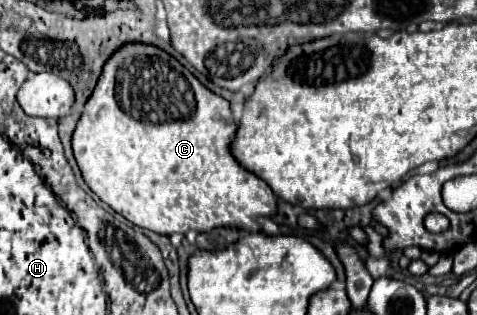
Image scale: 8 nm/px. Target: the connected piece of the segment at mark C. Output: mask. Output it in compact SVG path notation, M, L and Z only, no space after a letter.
M134 43L132 47L124 47L124 51L118 51L118 55L112 55L112 59L108 59L108 63L104 65L104 75L100 75L100 83L96 85L96 89L94 89L92 97L88 99L88 103L84 105L84 115L80 117L80 123L76 125L76 131L74 131L74 137L72 137L72 149L74 149L78 167L84 175L84 179L86 179L88 187L106 205L110 205L116 213L120 213L122 217L126 217L130 223L134 223L138 227L150 229L158 235L172 235L172 233L186 235L190 229L198 231L198 233L208 233L216 227L232 227L232 229L250 231L250 233L264 233L258 219L276 215L278 205L276 205L274 193L270 191L266 181L262 181L260 177L256 177L250 171L242 169L234 161L234 157L230 155L230 139L232 139L234 131L236 131L236 121L232 119L230 103L226 99L222 99L220 95L208 91L188 69L184 69L174 57L170 57L162 49L152 47L152 45Z

